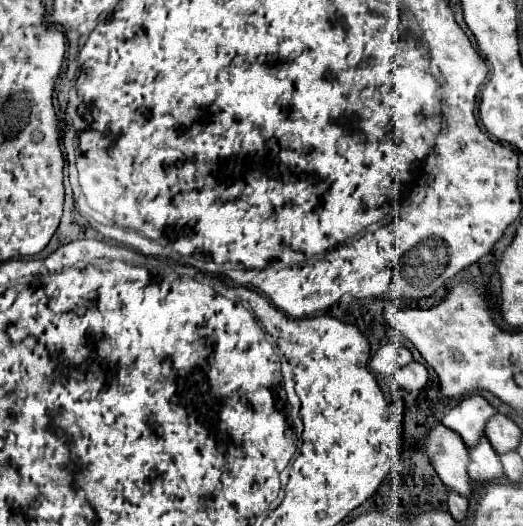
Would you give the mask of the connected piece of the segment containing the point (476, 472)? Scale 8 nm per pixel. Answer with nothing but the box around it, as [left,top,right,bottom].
[468,438,504,482]

